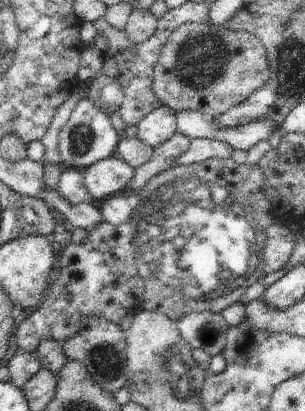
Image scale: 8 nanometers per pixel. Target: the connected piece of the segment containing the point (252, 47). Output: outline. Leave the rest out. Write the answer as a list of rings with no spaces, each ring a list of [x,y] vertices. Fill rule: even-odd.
[[[187,22],[172,31],[163,47],[152,87],[157,100],[176,113],[197,111],[215,119],[265,86],[269,77],[266,49],[257,36],[231,31],[225,24]]]

